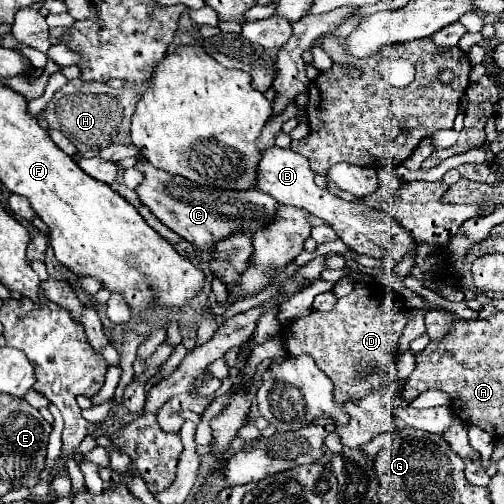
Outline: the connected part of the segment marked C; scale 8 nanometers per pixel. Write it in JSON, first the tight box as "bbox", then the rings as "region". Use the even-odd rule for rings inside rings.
{"bbox":[135,156,277,250],"region":[[[137,156],[141,162],[137,170],[145,172],[143,184],[135,190],[139,194],[139,200],[173,232],[183,236],[187,242],[197,246],[199,250],[211,250],[217,240],[227,238],[227,234],[235,230],[249,230],[257,232],[259,228],[267,226],[271,216],[275,214],[277,202],[261,192],[259,188],[249,190],[217,190],[211,186],[197,186],[191,180],[185,180],[181,176],[173,176],[169,172],[163,172],[155,168],[153,164],[147,164],[143,156]]]}

